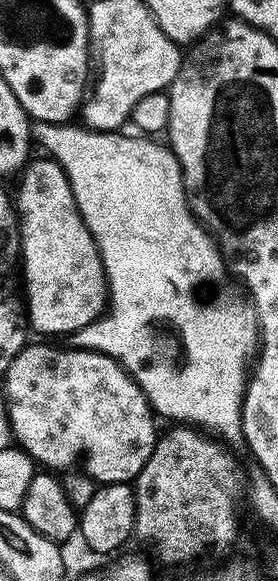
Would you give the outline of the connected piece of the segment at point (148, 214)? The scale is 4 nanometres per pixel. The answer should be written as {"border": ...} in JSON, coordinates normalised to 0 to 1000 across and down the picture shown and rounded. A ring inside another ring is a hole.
{"border":[[[133,208],[112,217],[119,244],[158,248],[158,256],[183,275],[205,277],[230,289],[281,363],[338,411],[374,454],[374,470],[388,475],[388,508],[396,530],[363,544],[338,561],[345,571],[342,599],[385,614],[406,614],[442,635],[496,659],[525,680],[536,697],[565,716],[619,721],[626,728],[709,735],[712,738],[799,757],[809,764],[874,761],[874,707],[885,651],[899,642],[892,613],[928,601],[928,547],[910,527],[885,516],[874,503],[845,504],[820,491],[777,491],[806,477],[813,451],[763,406],[737,389],[723,387],[676,358],[676,337],[662,332],[662,303],[647,298],[647,282],[629,263],[601,248],[572,250],[572,241],[536,239],[518,232],[457,236],[446,225],[349,225],[291,219],[273,212],[191,212]]]}

